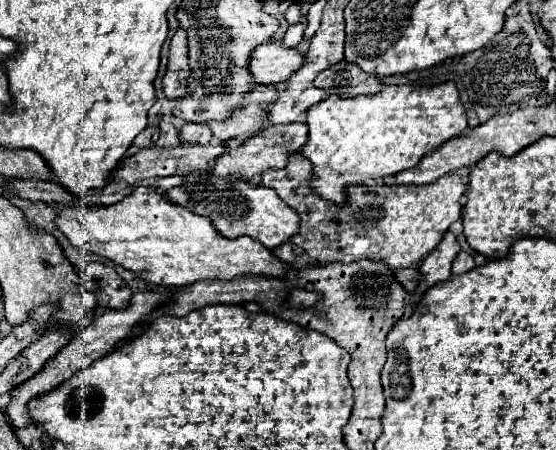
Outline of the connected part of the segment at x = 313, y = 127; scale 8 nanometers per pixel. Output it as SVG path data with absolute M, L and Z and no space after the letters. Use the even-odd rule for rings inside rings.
M452 82L438 84L432 88L418 86L384 86L380 94L374 96L356 96L356 98L336 98L328 96L320 104L308 110L308 142L300 154L312 162L312 180L310 188L324 200L334 202L336 206L346 204L346 188L350 184L360 186L366 180L380 180L394 176L402 170L414 168L426 154L434 152L448 142L450 138L462 136L468 132L468 122L464 108L458 100L458 90Z

